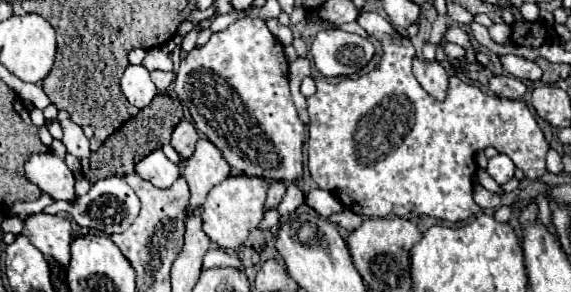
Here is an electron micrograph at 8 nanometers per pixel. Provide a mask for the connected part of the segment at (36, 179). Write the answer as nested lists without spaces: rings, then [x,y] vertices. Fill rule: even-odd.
[[[33,154],[25,164],[27,178],[55,200],[75,198],[75,178],[67,164],[55,154]]]

